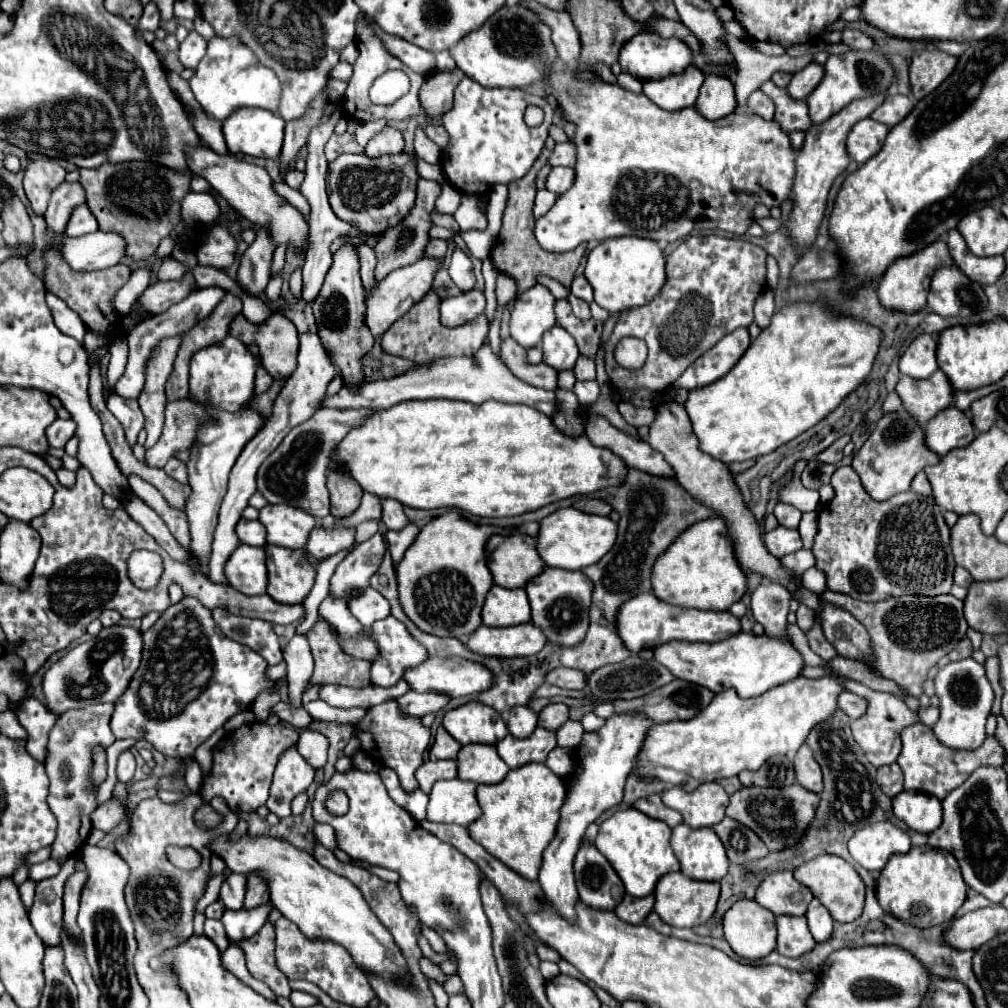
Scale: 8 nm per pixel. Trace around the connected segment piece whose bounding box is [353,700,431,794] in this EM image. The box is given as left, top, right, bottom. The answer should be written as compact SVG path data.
M393 700L393 702L385 702L385 704L369 708L367 716L355 726L353 732L361 738L363 750L369 756L373 756L379 764L389 766L397 772L405 792L411 794L419 788L415 780L415 770L423 764L423 752L427 750L431 742L431 730L423 726L421 718L411 718L409 714L403 714L399 710L399 704Z

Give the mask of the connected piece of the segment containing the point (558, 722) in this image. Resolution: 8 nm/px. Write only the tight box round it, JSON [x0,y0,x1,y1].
[539,704,569,730]

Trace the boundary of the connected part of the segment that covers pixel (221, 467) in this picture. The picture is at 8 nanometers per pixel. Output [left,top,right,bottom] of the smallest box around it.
[187,410,263,574]

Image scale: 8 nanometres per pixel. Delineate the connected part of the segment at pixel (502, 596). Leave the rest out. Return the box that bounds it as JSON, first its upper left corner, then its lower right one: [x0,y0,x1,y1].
[481,586,531,626]

